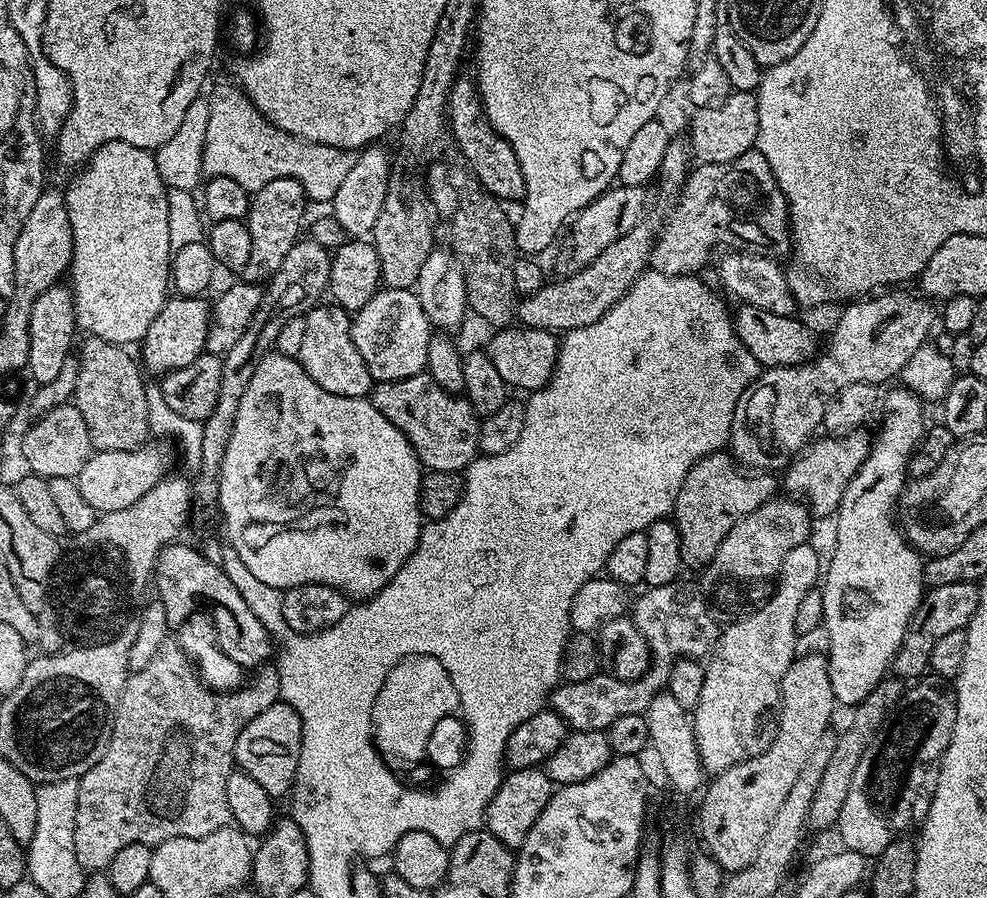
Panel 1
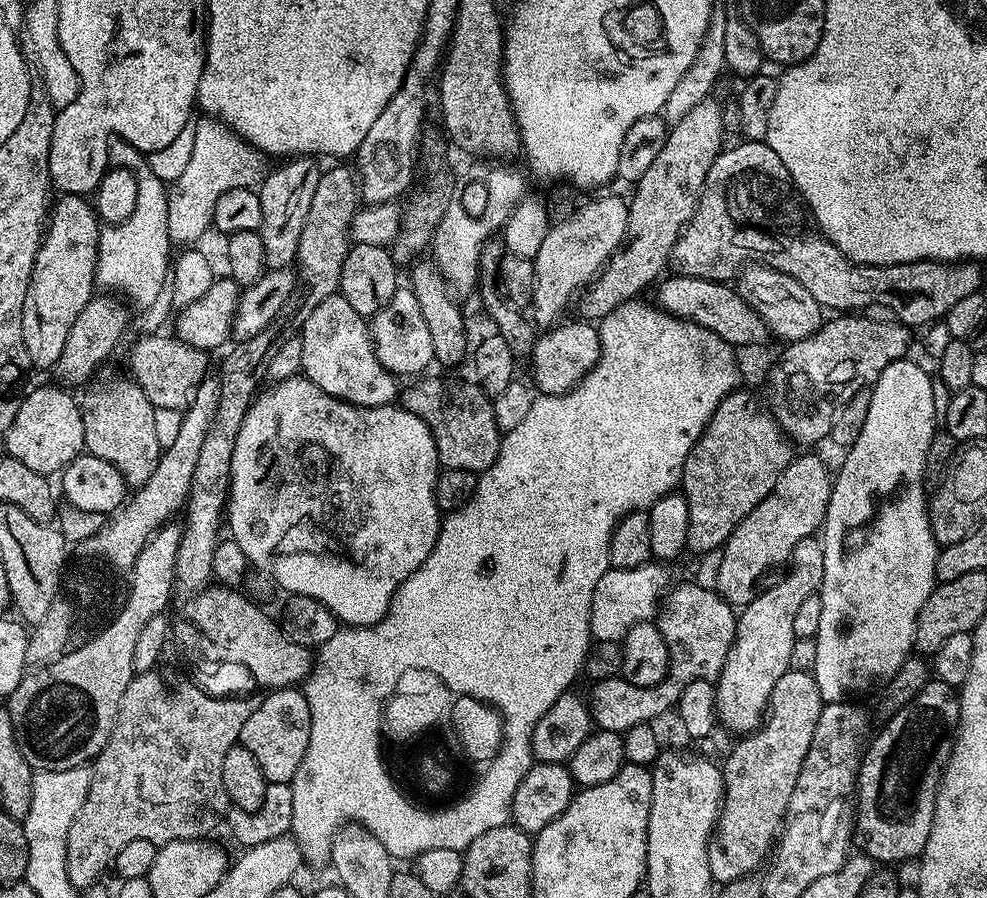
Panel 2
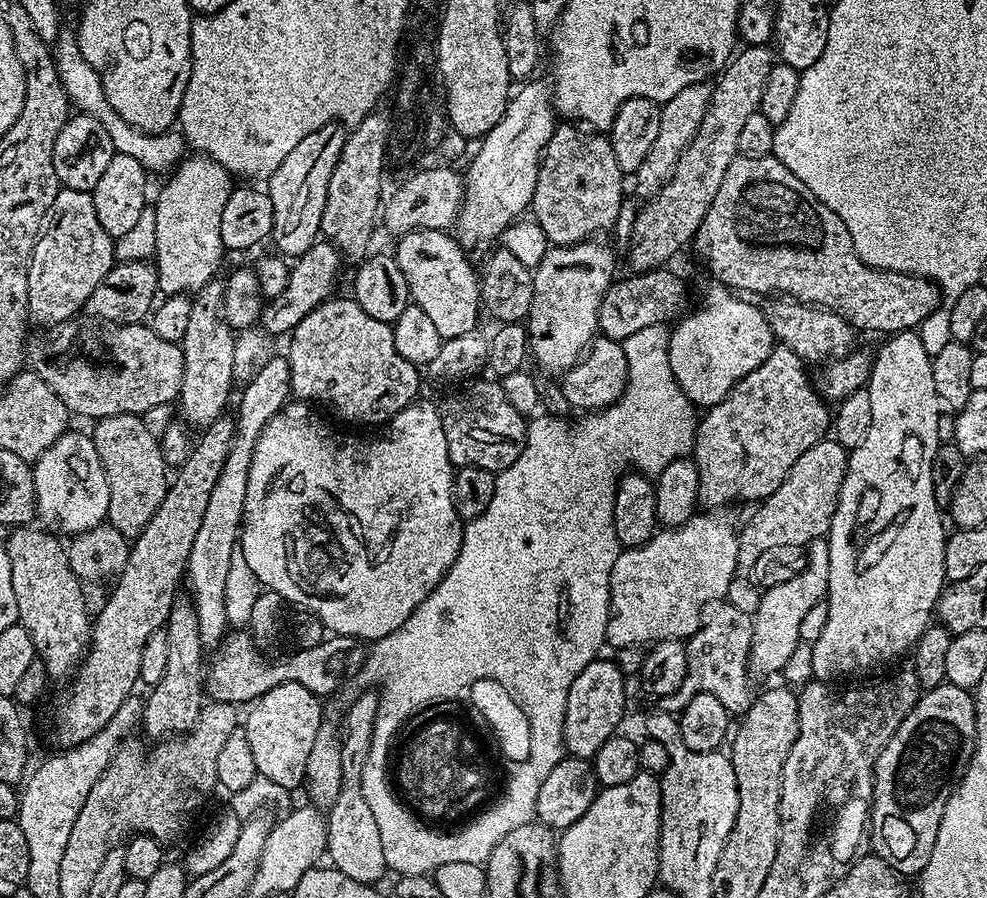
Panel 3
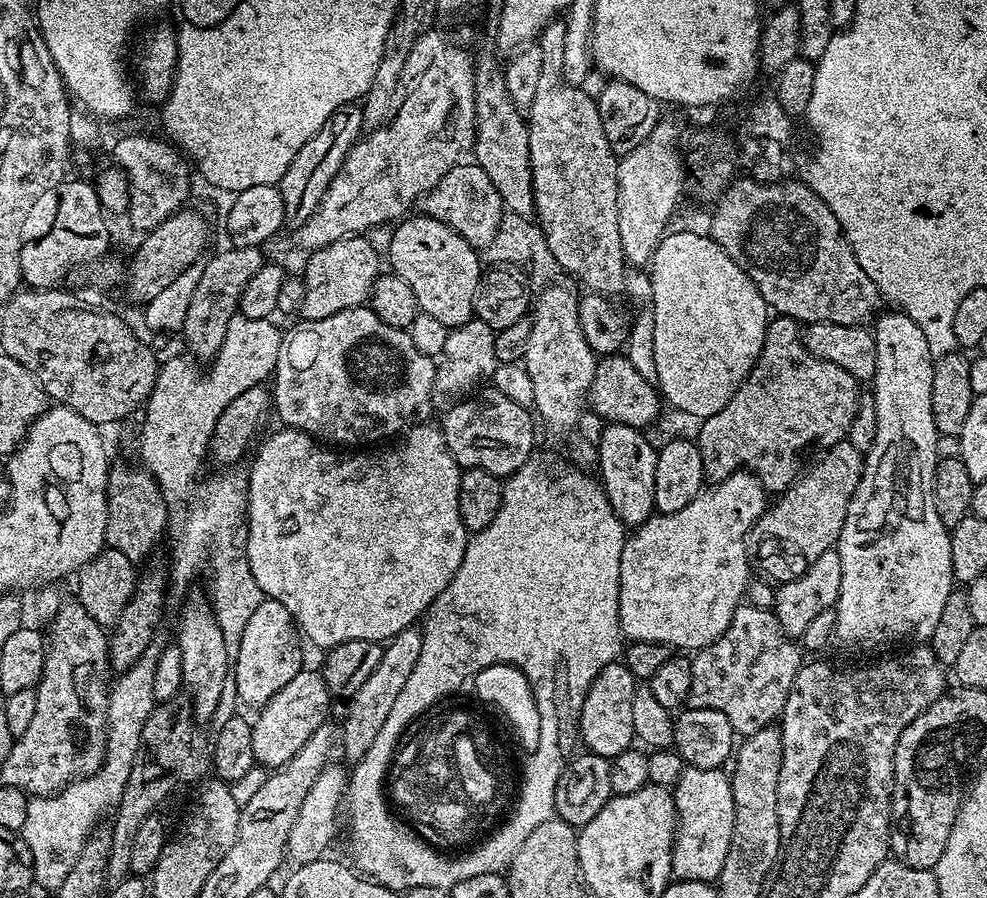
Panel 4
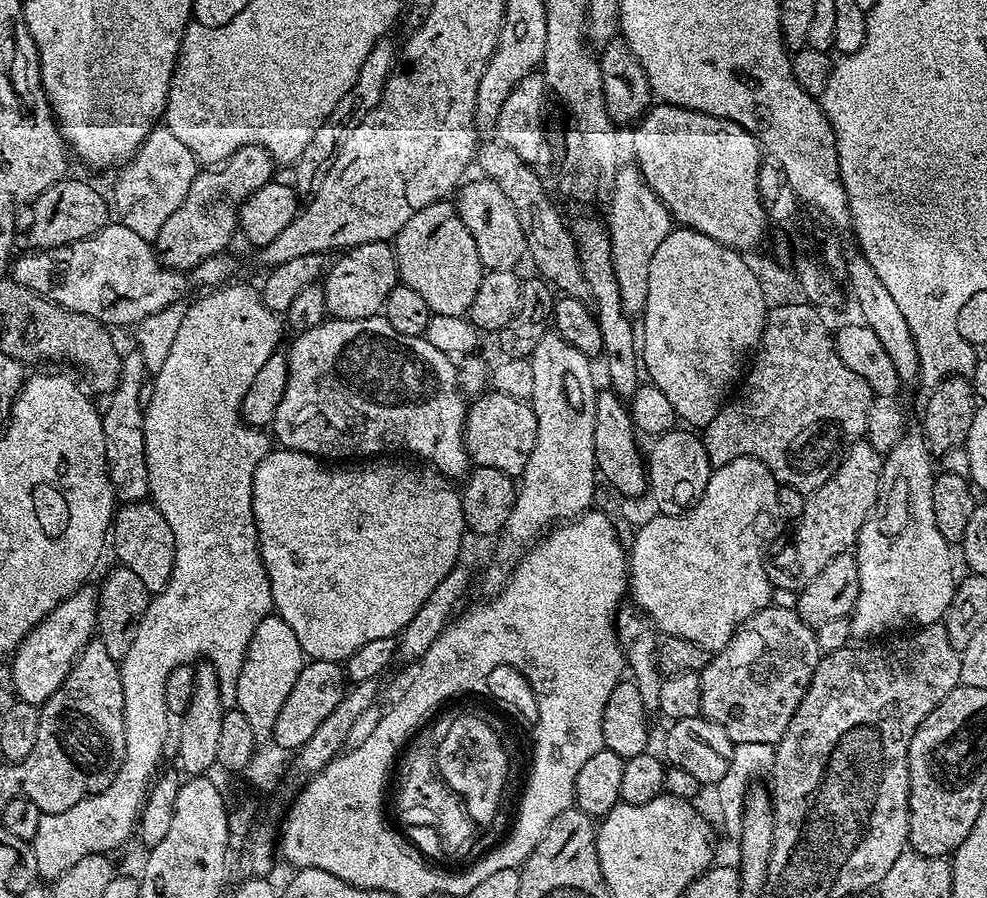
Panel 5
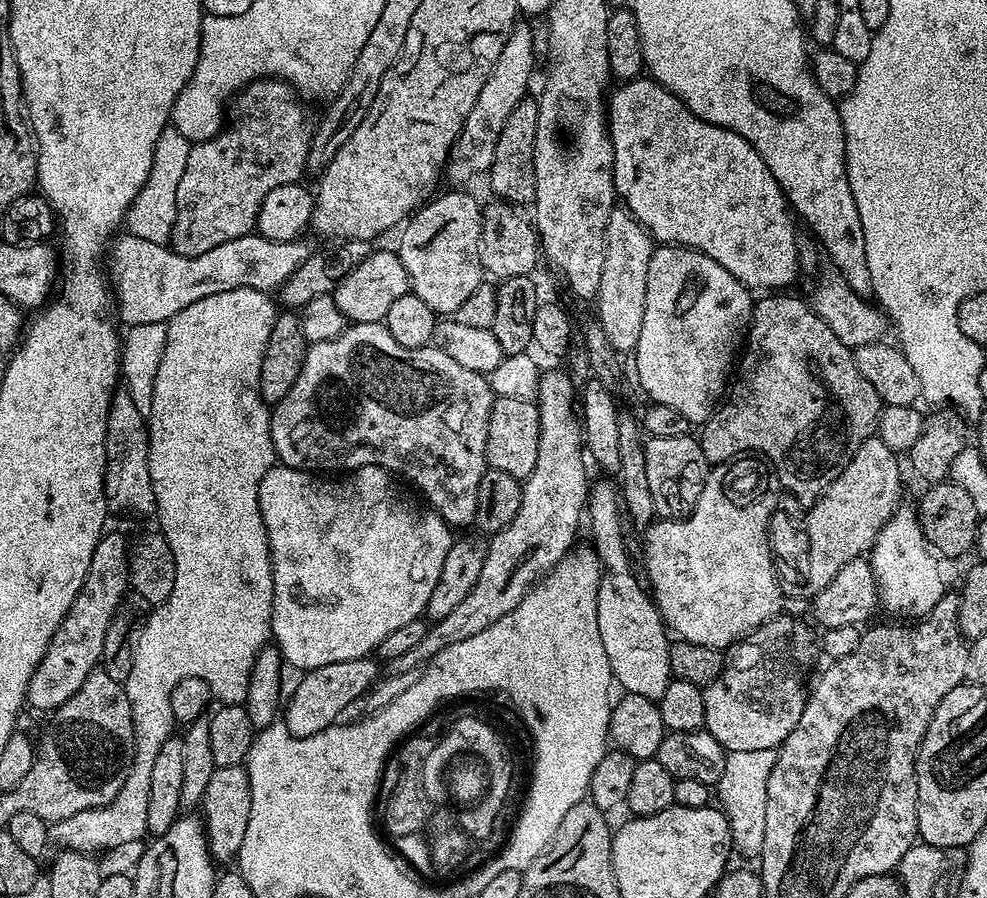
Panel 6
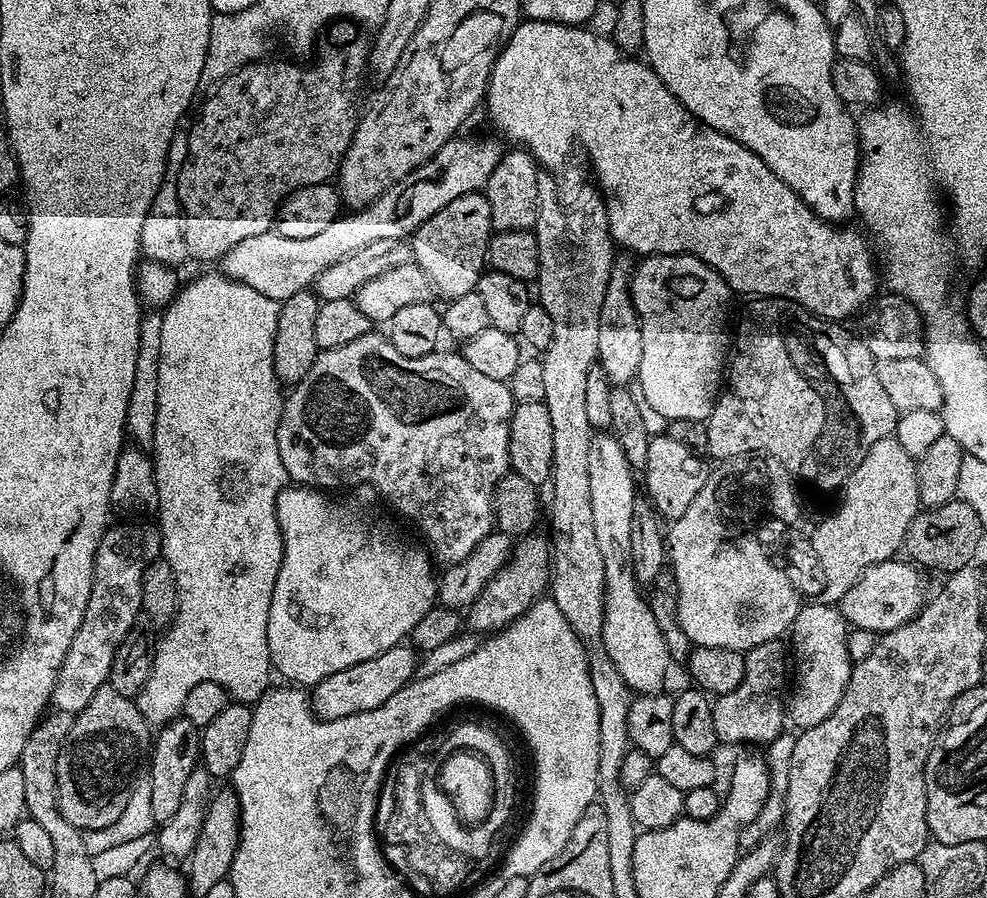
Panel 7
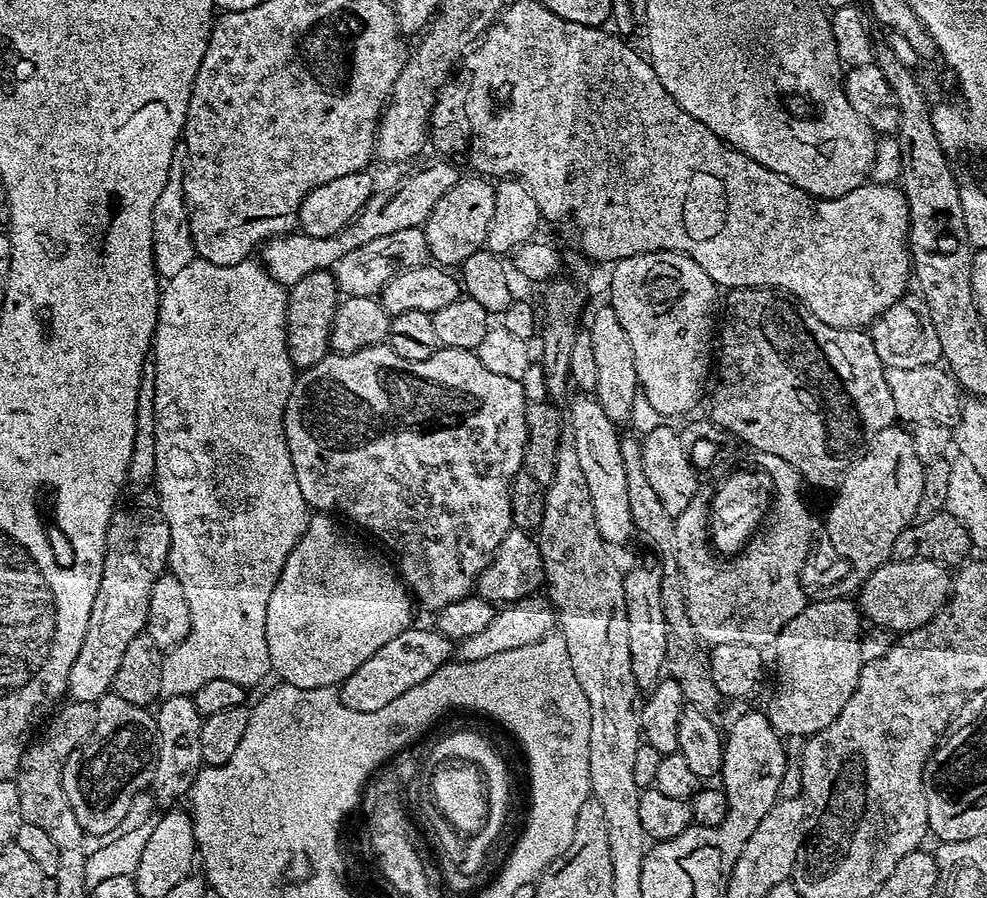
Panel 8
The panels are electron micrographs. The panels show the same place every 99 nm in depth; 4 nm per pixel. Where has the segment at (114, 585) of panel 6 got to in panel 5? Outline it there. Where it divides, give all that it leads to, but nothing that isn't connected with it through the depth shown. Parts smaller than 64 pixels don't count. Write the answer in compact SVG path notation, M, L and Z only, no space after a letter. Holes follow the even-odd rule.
M91 583L82 585L24 635L22 642L10 656L12 688L16 691L16 700L42 706L54 694L54 690L62 686L76 656L96 632L97 595L97 589Z

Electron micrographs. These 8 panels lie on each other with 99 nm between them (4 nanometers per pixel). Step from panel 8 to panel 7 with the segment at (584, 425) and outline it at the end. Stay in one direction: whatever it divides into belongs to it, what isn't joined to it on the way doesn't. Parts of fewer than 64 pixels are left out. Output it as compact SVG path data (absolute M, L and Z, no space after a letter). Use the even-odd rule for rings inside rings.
M608 430L597 431L590 442L590 507L594 513L594 535L604 567L604 621L600 631L600 644L610 662L614 662L618 674L622 674L622 682L626 682L633 693L647 694L661 691L665 687L664 679L668 676L668 663L672 656L668 653L668 640L664 637L655 614L640 594L642 586L634 578L634 562L630 558L630 525L634 515L634 502L638 499L638 480L632 476L635 476L634 469L630 462L626 462L626 454L622 454L622 446L615 436Z

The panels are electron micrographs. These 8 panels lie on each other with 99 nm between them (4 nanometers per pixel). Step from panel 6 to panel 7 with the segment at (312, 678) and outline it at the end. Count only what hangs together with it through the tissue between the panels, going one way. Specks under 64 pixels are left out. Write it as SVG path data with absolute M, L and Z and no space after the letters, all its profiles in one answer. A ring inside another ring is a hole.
M397 646L378 654L378 658L358 662L358 666L346 666L346 670L338 670L338 674L330 674L330 678L322 678L322 682L311 689L312 711L322 720L337 720L374 710L382 706L382 702L394 698L402 686L413 680L417 661L417 653L411 647Z

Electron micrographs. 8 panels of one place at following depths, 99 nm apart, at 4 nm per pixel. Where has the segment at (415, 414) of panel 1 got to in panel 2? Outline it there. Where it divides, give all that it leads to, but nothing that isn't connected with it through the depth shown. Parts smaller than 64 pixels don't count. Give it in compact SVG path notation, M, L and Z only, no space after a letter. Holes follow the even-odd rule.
M431 376L409 383L412 385L405 392L403 389L402 406L418 414L418 418L430 426L438 458L444 468L470 470L477 474L485 472L499 458L502 439L500 427L494 418L492 400L475 383L443 384L438 377Z

